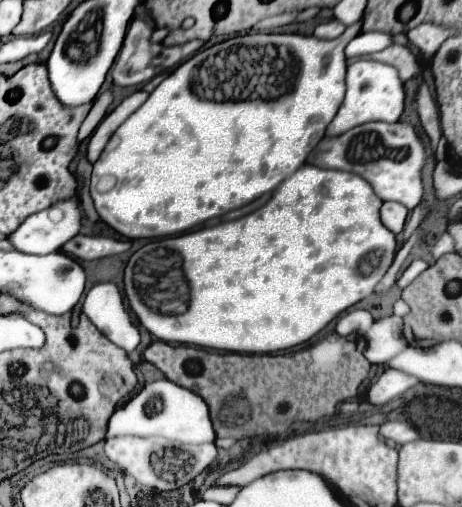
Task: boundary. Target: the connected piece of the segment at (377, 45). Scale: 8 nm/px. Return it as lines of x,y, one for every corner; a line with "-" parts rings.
372,31
372,33
360,33
346,45
346,57
360,57
360,55
370,55
378,53
394,43
392,35
382,33
382,31

